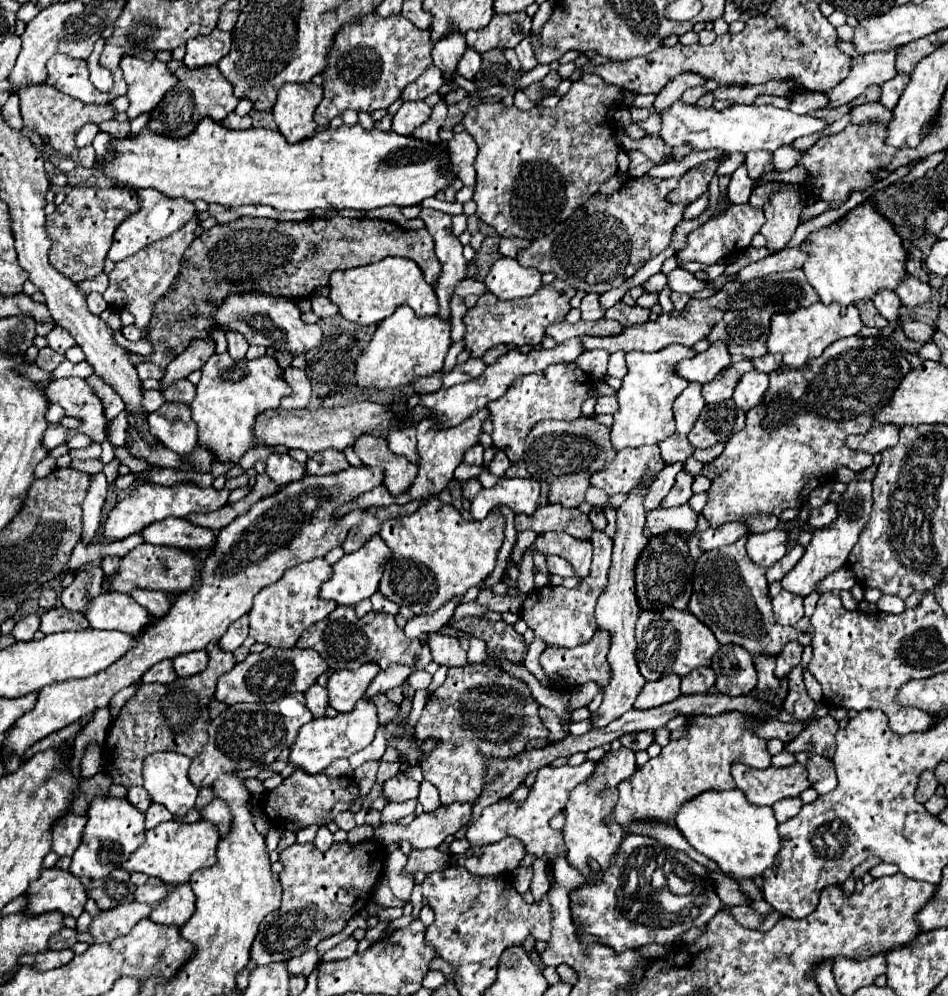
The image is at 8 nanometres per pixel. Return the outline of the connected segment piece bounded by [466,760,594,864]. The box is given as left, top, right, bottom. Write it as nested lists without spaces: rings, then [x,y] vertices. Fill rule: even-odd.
[[[590,760],[585,761],[580,766],[560,766],[560,768],[544,766],[544,768],[540,768],[538,776],[536,776],[536,782],[530,788],[526,800],[514,802],[514,800],[504,798],[504,800],[492,804],[492,806],[484,808],[480,818],[468,828],[466,838],[476,848],[476,846],[486,846],[486,844],[498,842],[506,836],[514,836],[524,844],[526,854],[532,854],[536,858],[546,856],[548,862],[554,864],[554,860],[558,856],[566,856],[566,846],[562,842],[562,834],[558,830],[550,828],[550,820],[558,812],[562,812],[572,788],[576,784],[584,782],[588,778],[588,774],[592,774],[592,770],[594,770],[594,761]]]

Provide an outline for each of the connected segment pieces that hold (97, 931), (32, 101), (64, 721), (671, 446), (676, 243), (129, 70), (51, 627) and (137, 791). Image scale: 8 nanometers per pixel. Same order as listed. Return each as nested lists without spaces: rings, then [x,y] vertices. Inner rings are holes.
[[[138,902],[120,904],[110,910],[100,910],[100,914],[92,918],[88,928],[88,932],[92,934],[92,942],[102,944],[128,934],[134,928],[134,924],[138,924],[144,916],[150,916],[150,912],[152,908],[148,904]]]
[[[42,84],[42,86],[28,86],[24,90],[18,92],[20,96],[20,112],[24,118],[24,126],[28,130],[38,132],[40,136],[48,136],[48,146],[52,146],[54,150],[62,152],[62,154],[70,154],[76,146],[74,146],[74,136],[76,132],[88,124],[88,122],[104,122],[114,118],[114,108],[110,104],[84,104],[76,98],[70,98],[62,92],[56,92],[52,86]]]
[[[350,466],[344,470],[344,474],[306,476],[304,480],[290,482],[276,494],[256,502],[246,514],[234,518],[226,528],[220,530],[214,554],[210,554],[204,564],[202,586],[196,594],[182,594],[164,618],[156,620],[154,626],[140,634],[138,646],[124,654],[124,658],[114,662],[108,670],[92,674],[92,678],[84,678],[80,682],[58,682],[56,686],[44,686],[36,706],[24,714],[6,736],[2,752],[10,754],[14,750],[18,756],[24,756],[34,742],[62,730],[64,726],[70,726],[72,722],[78,722],[96,708],[106,708],[118,690],[138,682],[156,662],[184,652],[202,650],[214,638],[220,638],[234,620],[252,608],[252,598],[262,588],[280,580],[288,568],[326,556],[326,552],[340,546],[348,530],[360,522],[364,510],[354,510],[344,518],[334,518],[334,510],[354,500],[362,492],[380,486],[382,478],[384,474],[378,466]]]
[[[672,434],[664,442],[660,442],[658,446],[662,450],[662,458],[666,464],[686,462],[694,452],[694,446],[688,442],[688,438],[684,434]]]
[[[720,192],[720,200],[724,200],[724,204],[720,204],[716,210],[704,210],[700,216],[696,216],[696,218],[692,218],[692,220],[682,220],[676,228],[674,228],[674,234],[672,234],[672,248],[676,250],[676,252],[680,252],[680,250],[684,250],[686,248],[686,236],[692,232],[692,230],[696,230],[698,226],[702,226],[702,224],[706,224],[710,218],[714,218],[714,216],[718,216],[718,214],[722,214],[724,210],[728,210],[730,208],[730,200],[728,200],[728,192]]]
[[[124,56],[120,68],[128,84],[126,96],[130,100],[130,106],[126,114],[130,120],[140,114],[148,114],[176,84],[176,78],[170,74],[168,66],[160,60],[144,62],[136,56]]]
[[[54,606],[52,610],[40,616],[40,632],[54,634],[64,630],[84,630],[88,628],[88,620],[82,612],[70,612],[64,606]]]
[[[132,786],[128,788],[128,802],[136,806],[140,812],[146,812],[146,808],[150,806],[150,796],[144,790],[144,786]]]

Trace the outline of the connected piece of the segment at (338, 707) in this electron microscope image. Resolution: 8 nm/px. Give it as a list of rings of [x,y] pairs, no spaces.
[[[364,664],[358,670],[340,670],[334,672],[328,680],[328,696],[330,706],[336,712],[350,712],[354,704],[364,696],[372,678],[380,672],[378,666]]]

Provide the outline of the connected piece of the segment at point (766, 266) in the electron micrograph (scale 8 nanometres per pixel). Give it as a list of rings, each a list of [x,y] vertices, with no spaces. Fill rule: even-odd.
[[[784,248],[778,254],[772,254],[772,256],[764,258],[764,260],[760,260],[760,262],[748,264],[746,268],[742,268],[736,274],[736,280],[738,282],[750,282],[750,280],[756,280],[756,278],[764,278],[768,274],[774,274],[774,272],[796,270],[796,268],[802,268],[804,258],[806,258],[806,254],[802,250],[798,250],[798,248]]]

